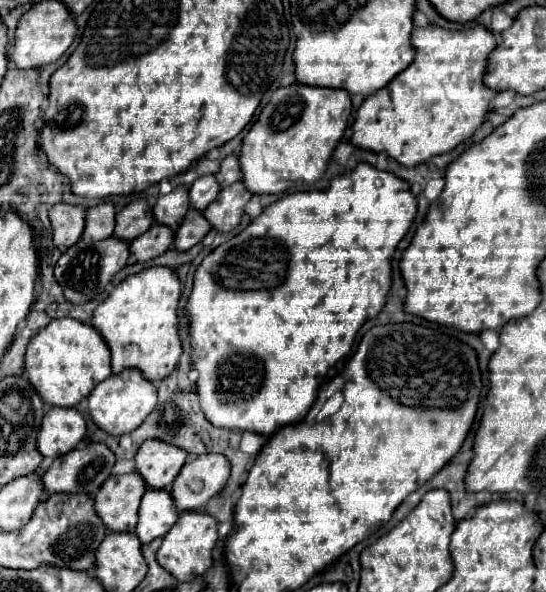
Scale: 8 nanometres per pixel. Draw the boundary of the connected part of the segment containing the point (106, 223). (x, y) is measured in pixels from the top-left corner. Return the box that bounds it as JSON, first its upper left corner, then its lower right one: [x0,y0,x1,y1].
[83,201,115,243]

